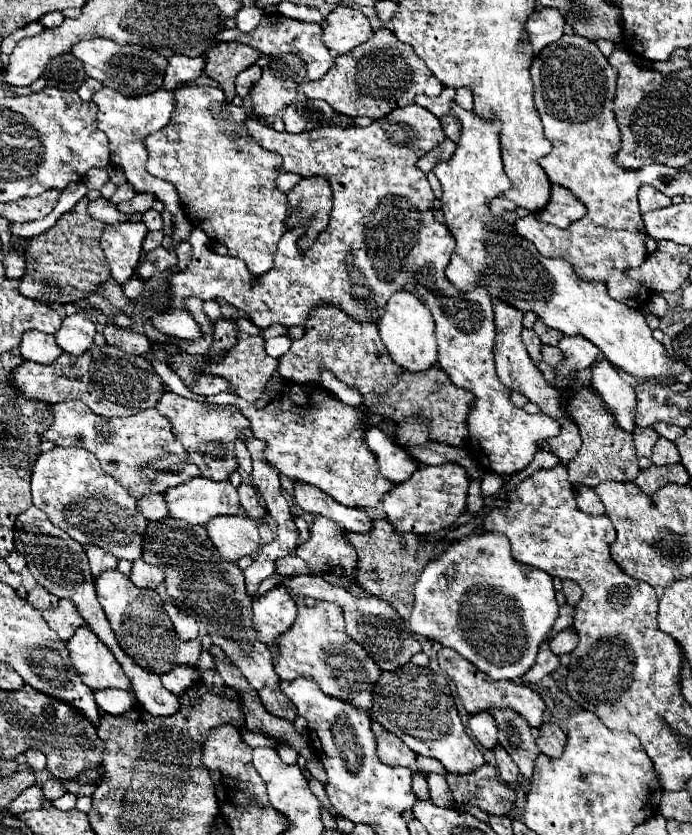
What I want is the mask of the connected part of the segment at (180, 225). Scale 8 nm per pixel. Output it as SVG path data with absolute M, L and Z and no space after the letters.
M102 87L94 97L92 101L100 107L98 111L98 129L104 131L110 139L110 159L112 163L120 165L124 169L124 175L126 179L136 187L138 193L156 193L158 199L166 205L166 209L162 211L162 219L164 219L164 247L166 249L174 249L178 241L182 239L188 239L190 235L190 221L186 219L186 213L180 205L180 199L176 195L176 189L172 187L172 183L168 181L162 181L154 175L148 173L146 169L146 161L148 161L148 151L146 151L146 145L144 145L144 139L166 127L168 125L168 119L172 117L174 113L174 93L172 91L166 91L166 89L158 89L150 95L142 95L142 97L136 97L136 99L128 99L124 95L120 95L118 91L112 91L110 87Z

